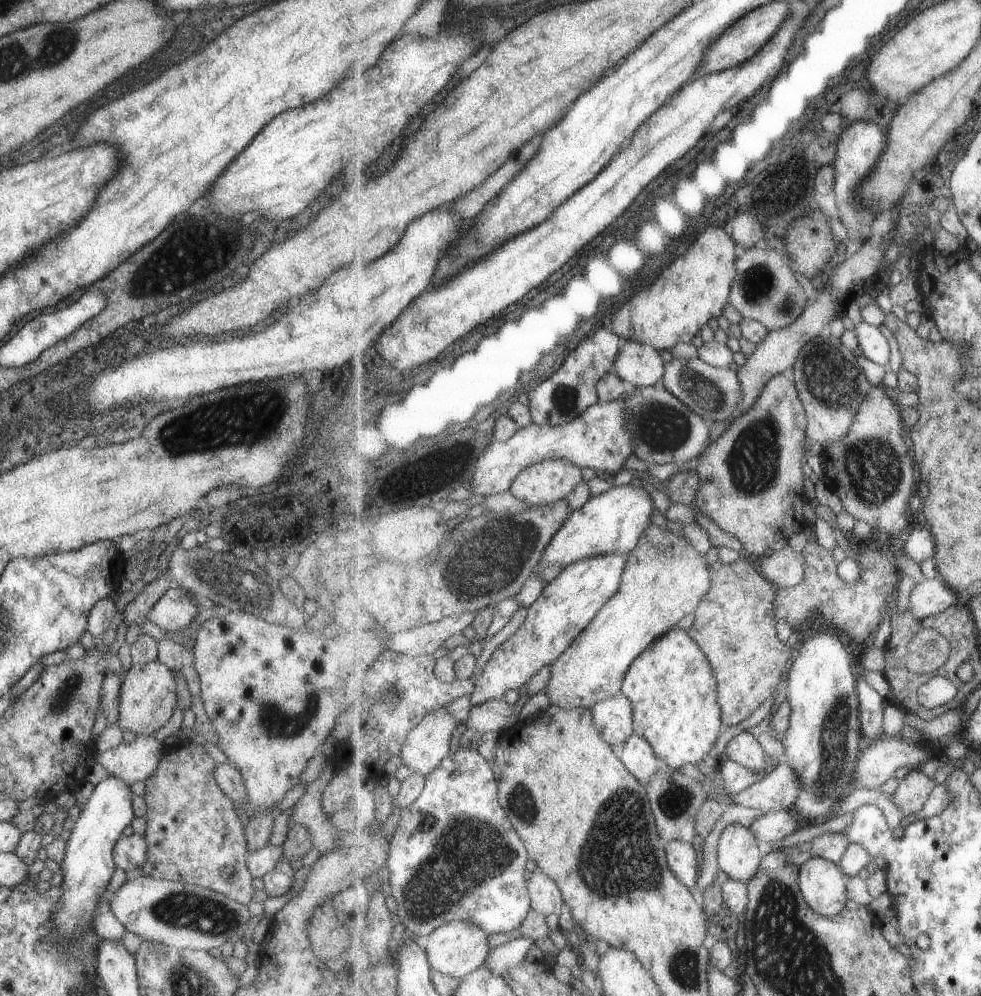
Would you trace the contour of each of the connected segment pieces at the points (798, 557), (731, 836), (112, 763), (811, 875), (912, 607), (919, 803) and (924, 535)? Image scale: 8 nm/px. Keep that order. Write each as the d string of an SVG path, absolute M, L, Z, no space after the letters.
M786 544L783 549L768 553L760 570L777 588L791 588L804 578L804 556Z
M729 825L718 844L718 863L731 879L747 883L760 871L764 850L749 827Z
M136 735L130 744L122 742L115 748L95 753L95 760L113 777L130 786L138 780L144 781L155 770L162 750L162 743L151 735Z
M815 857L800 865L798 883L804 900L826 917L837 916L848 903L850 878L836 862Z
M938 577L923 579L920 583L915 584L907 608L918 619L922 619L942 613L960 601L962 600L956 590Z
M909 770L907 776L899 781L893 800L905 816L913 815L923 810L923 806L927 804L935 785L937 784L933 779L929 778L927 774L923 774L922 771Z
M919 518L912 521L908 530L909 536L903 546L903 551L913 559L915 563L921 564L936 555L936 536L931 529Z

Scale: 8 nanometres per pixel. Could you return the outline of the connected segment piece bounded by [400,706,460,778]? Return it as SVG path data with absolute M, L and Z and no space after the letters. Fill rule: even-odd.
M445 707L428 714L405 741L400 756L410 772L426 778L453 750L451 737L460 722Z

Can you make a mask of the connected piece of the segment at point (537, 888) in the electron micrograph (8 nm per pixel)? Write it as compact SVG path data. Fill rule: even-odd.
M537 870L529 875L529 890L532 896L532 908L543 916L556 914L558 917L566 910L562 890L551 876Z

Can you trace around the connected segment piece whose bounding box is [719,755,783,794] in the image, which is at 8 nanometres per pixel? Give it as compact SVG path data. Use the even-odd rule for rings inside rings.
M766 755L766 769L760 773L755 769L746 767L731 759L722 759L719 767L724 776L724 783L728 788L729 794L738 793L746 788L749 788L757 781L764 779L768 774L771 774L779 765L781 760L773 760L771 756Z

